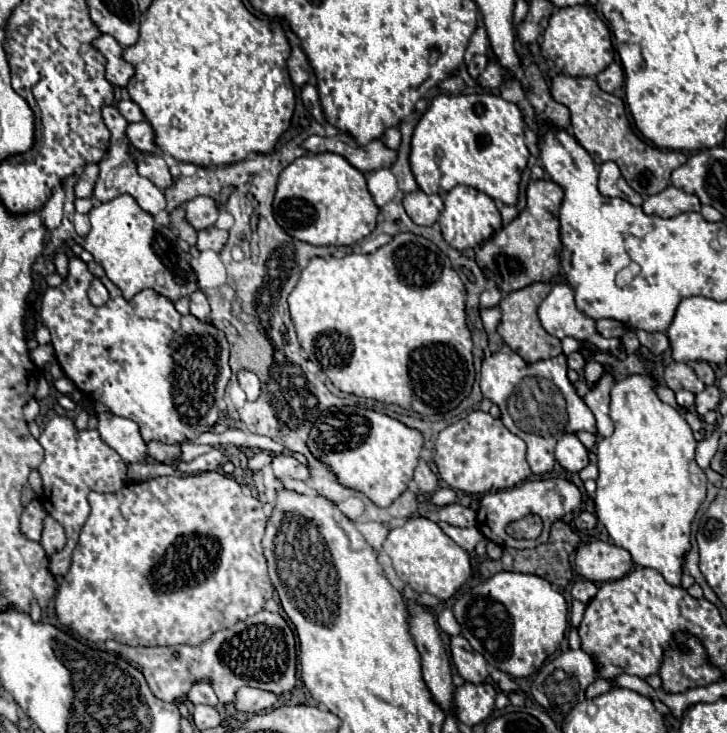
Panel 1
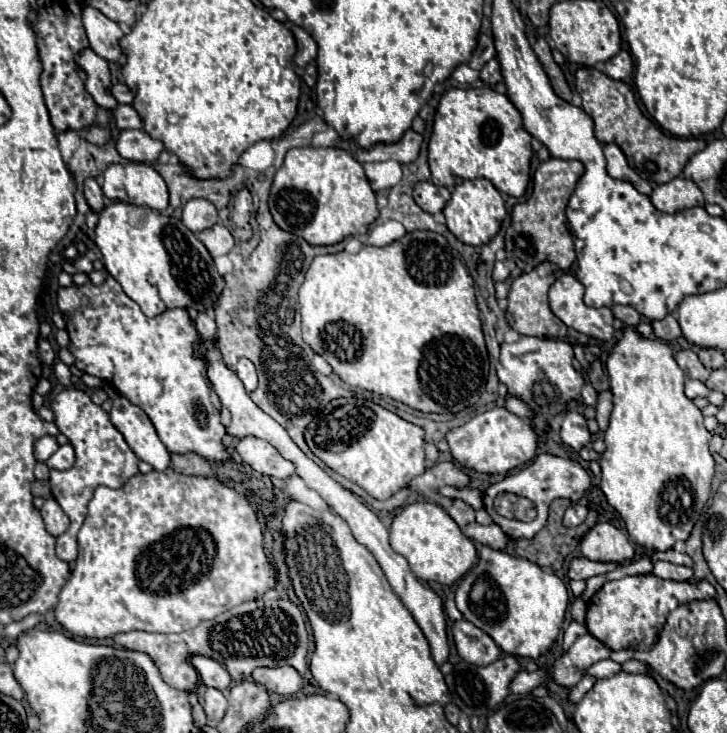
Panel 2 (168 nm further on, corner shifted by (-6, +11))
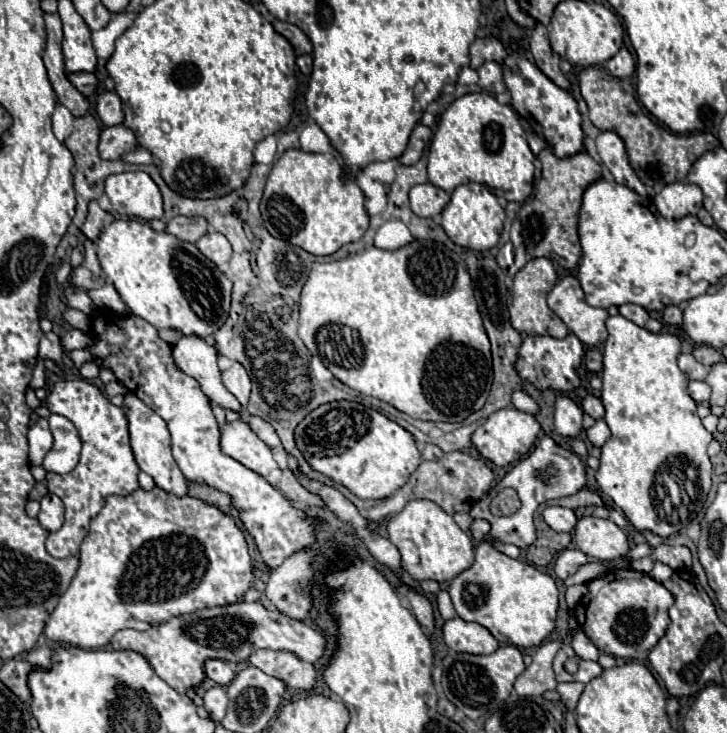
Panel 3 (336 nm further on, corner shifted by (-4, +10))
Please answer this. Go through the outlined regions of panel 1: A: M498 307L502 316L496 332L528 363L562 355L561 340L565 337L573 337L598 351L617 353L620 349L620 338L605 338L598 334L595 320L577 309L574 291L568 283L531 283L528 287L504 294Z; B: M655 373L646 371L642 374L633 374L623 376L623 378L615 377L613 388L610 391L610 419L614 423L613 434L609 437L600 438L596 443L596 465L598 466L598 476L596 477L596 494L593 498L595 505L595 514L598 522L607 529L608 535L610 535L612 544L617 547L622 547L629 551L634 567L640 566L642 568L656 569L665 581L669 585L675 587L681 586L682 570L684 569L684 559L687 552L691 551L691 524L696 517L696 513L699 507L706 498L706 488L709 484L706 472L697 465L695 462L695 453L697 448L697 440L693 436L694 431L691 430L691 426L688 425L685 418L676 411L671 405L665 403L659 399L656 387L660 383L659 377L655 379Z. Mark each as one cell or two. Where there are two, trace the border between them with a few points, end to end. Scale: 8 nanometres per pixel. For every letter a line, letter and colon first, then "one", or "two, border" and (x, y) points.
A: two, border (553, 285), (538, 305), (537, 315), (540, 324), (550, 334), (560, 340)
B: one

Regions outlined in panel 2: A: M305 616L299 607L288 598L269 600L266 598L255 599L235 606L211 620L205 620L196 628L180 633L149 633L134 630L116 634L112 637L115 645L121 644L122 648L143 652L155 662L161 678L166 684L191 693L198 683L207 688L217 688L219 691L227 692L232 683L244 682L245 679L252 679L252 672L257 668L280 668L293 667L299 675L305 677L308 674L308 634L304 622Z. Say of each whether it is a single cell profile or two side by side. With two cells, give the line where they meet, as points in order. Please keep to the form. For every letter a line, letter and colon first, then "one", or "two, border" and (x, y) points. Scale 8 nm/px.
A: two, border (200, 682), (188, 660), (193, 654), (205, 655), (218, 661), (230, 675), (232, 682)

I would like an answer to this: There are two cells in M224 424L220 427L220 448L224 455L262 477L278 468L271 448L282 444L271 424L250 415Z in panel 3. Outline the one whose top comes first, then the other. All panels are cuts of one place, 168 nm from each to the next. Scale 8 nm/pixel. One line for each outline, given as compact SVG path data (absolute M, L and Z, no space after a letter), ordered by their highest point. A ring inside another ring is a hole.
M247 415L245 420L251 429L259 435L259 438L262 441L265 441L270 448L275 446L282 446L279 437L277 436L277 432L274 432L273 427L271 424L267 423L267 421L263 421L259 417L254 417Z
M245 418L220 427L220 448L224 455L239 461L262 477L278 468L270 446L259 438Z

